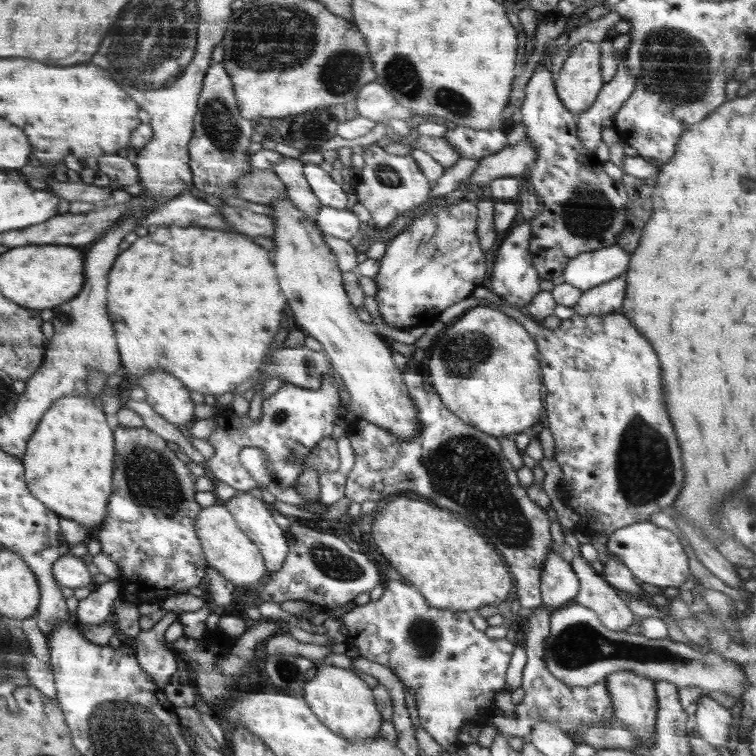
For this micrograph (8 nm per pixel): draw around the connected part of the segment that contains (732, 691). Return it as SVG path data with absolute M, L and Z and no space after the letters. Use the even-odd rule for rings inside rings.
M575 603L554 610L551 620L550 638L545 652L547 668L554 678L570 686L597 685L618 670L630 670L655 681L666 680L679 690L697 687L704 695L712 690L720 690L736 699L742 698L745 686L749 685L748 676L738 662L722 658L722 654L710 650L708 646L699 651L670 638L650 639L641 634L610 630L596 612Z

